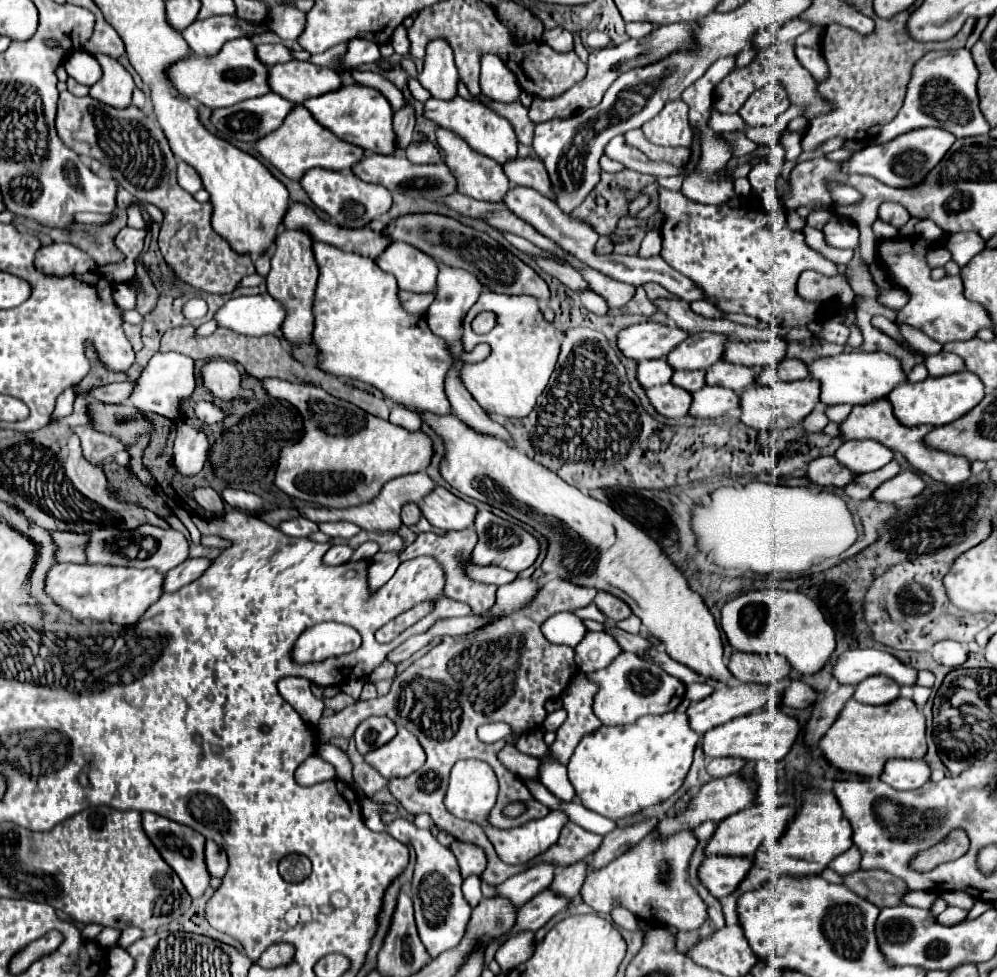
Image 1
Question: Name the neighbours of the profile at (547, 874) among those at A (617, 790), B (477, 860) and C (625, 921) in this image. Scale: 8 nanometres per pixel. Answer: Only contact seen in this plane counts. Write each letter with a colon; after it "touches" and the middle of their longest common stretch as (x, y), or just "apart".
A: apart
B: apart
C: apart

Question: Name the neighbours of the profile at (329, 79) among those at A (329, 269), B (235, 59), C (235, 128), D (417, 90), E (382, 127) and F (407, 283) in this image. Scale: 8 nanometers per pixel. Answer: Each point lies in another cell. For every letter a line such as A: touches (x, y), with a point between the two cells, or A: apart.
A: apart
B: touches (268, 80)
C: touches (284, 97)
D: apart
E: touches (322, 95)
F: apart

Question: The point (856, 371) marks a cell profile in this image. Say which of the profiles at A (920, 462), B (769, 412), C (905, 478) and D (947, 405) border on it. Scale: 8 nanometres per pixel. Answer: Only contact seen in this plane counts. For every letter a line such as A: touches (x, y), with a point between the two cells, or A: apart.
A: touches (870, 402)
B: touches (820, 386)
C: apart
D: touches (895, 387)

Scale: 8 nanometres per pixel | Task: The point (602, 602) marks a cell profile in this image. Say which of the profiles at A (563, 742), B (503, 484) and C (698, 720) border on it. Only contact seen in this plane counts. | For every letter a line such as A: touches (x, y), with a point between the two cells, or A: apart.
A: apart
B: touches (618, 597)
C: apart

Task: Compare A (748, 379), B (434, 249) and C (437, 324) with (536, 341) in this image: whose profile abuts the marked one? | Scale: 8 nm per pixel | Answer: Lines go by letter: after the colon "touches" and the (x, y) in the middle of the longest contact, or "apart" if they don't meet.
A: apart
B: touches (514, 293)
C: touches (465, 315)

